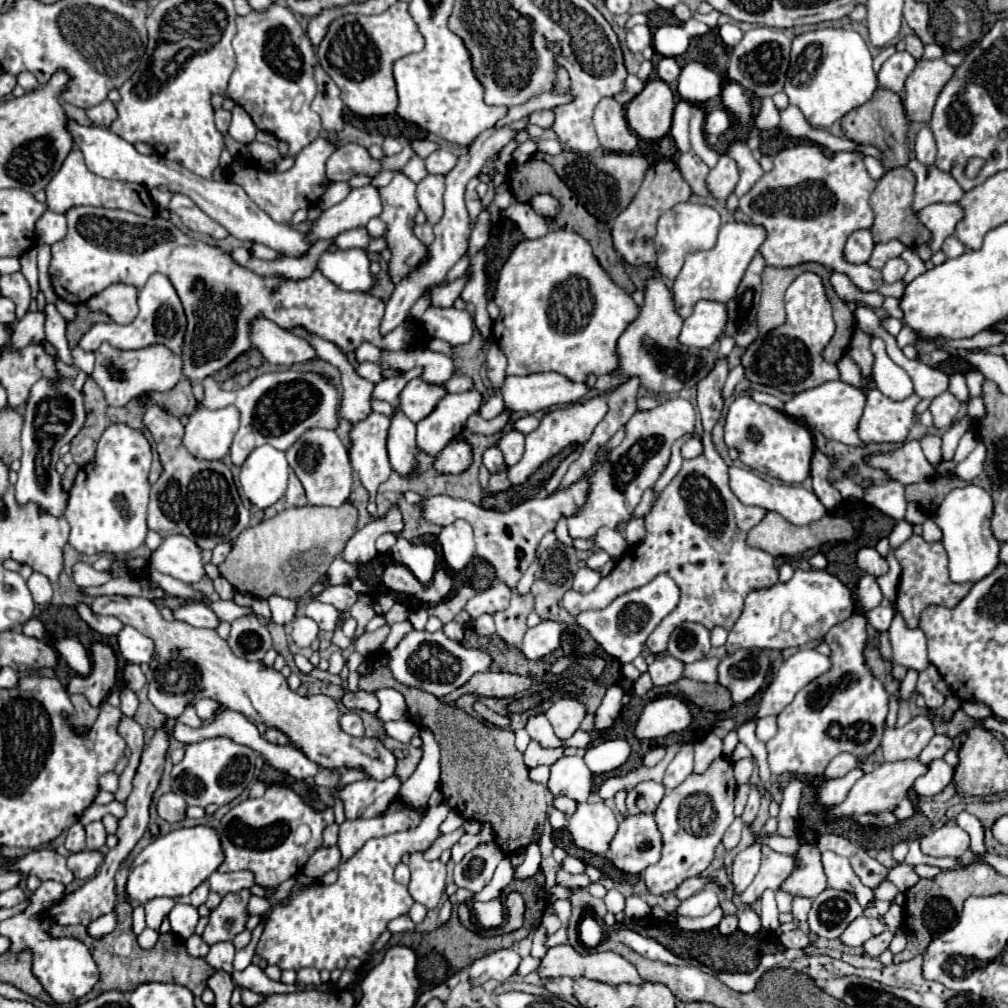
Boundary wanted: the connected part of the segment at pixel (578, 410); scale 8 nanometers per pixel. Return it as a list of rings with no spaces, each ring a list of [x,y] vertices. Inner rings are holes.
[[[592,396],[592,398],[586,398],[582,402],[568,404],[566,408],[556,408],[556,410],[546,412],[542,416],[542,420],[540,420],[540,426],[526,436],[526,450],[524,450],[520,462],[508,468],[508,480],[510,480],[510,484],[518,486],[518,484],[526,482],[548,458],[556,456],[570,442],[582,442],[582,444],[586,444],[588,438],[592,436],[596,424],[606,416],[606,412],[608,412],[608,404],[606,404],[604,396]]]

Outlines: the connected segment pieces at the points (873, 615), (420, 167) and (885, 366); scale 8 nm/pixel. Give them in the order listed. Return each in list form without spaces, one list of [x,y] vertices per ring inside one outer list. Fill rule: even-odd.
[[[876,606],[870,612],[866,612],[866,618],[872,628],[876,628],[878,632],[886,632],[892,624],[894,610],[892,610],[892,606]]]
[[[416,156],[416,160],[410,160],[410,162],[402,168],[402,172],[404,172],[412,182],[420,182],[420,180],[428,174],[426,168],[424,168],[424,160],[418,158],[418,156]]]
[[[872,336],[872,352],[874,352],[874,380],[878,384],[878,390],[894,400],[904,400],[908,398],[914,388],[912,388],[912,380],[908,378],[908,374],[896,366],[884,348],[884,340],[878,336]]]

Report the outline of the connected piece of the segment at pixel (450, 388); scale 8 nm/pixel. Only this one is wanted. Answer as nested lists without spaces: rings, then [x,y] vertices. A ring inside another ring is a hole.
[[[454,375],[445,382],[446,391],[449,393],[462,393],[470,391],[473,388],[473,381],[467,375]]]

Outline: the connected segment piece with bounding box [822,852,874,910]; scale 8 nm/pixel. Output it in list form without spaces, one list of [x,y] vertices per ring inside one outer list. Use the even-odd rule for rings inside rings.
[[[822,852],[822,864],[824,864],[824,872],[828,876],[828,886],[856,896],[862,910],[866,910],[868,904],[874,900],[874,894],[872,894],[872,888],[868,888],[860,882],[860,878],[852,870],[850,862],[834,852]]]

